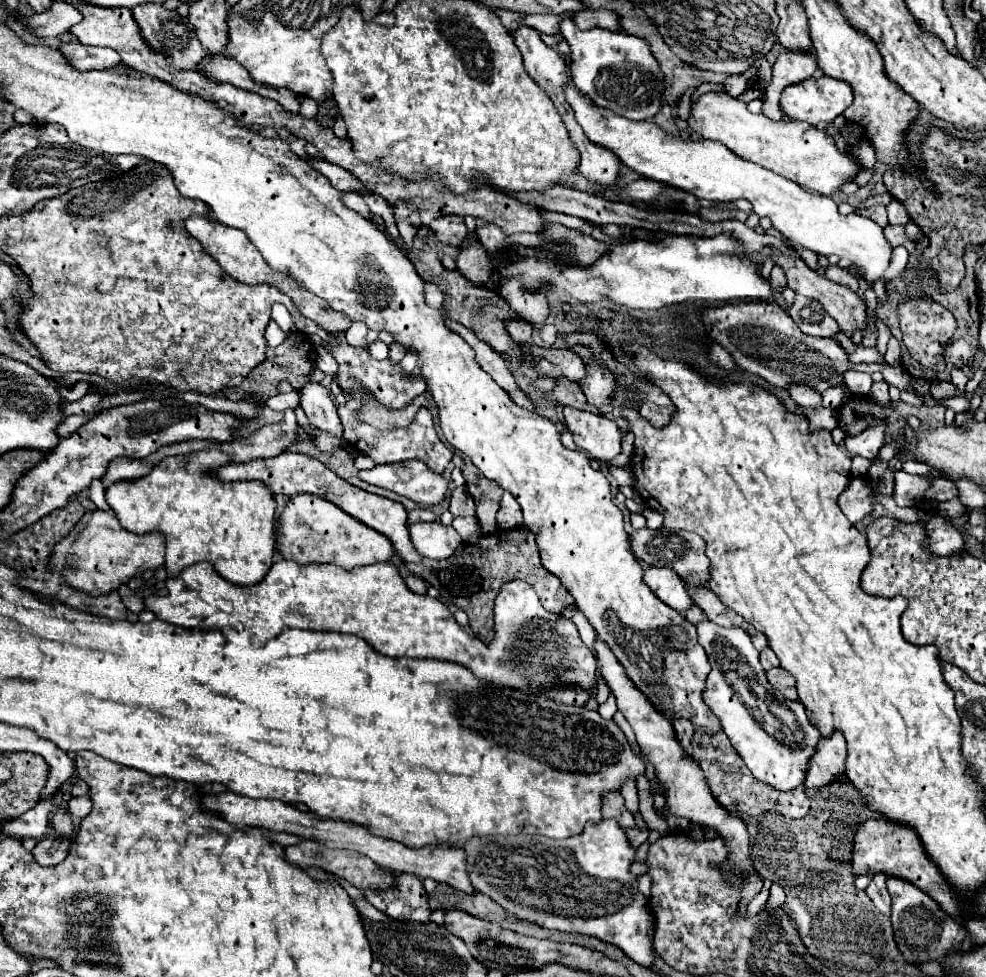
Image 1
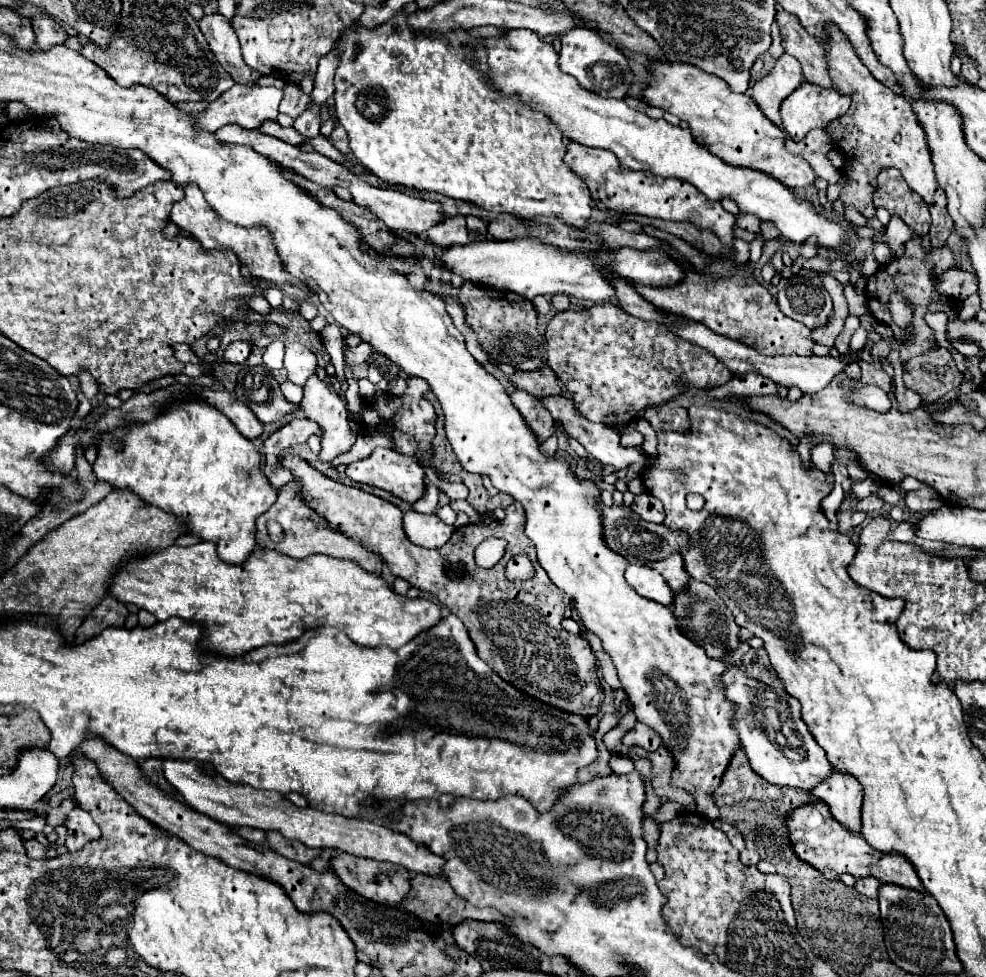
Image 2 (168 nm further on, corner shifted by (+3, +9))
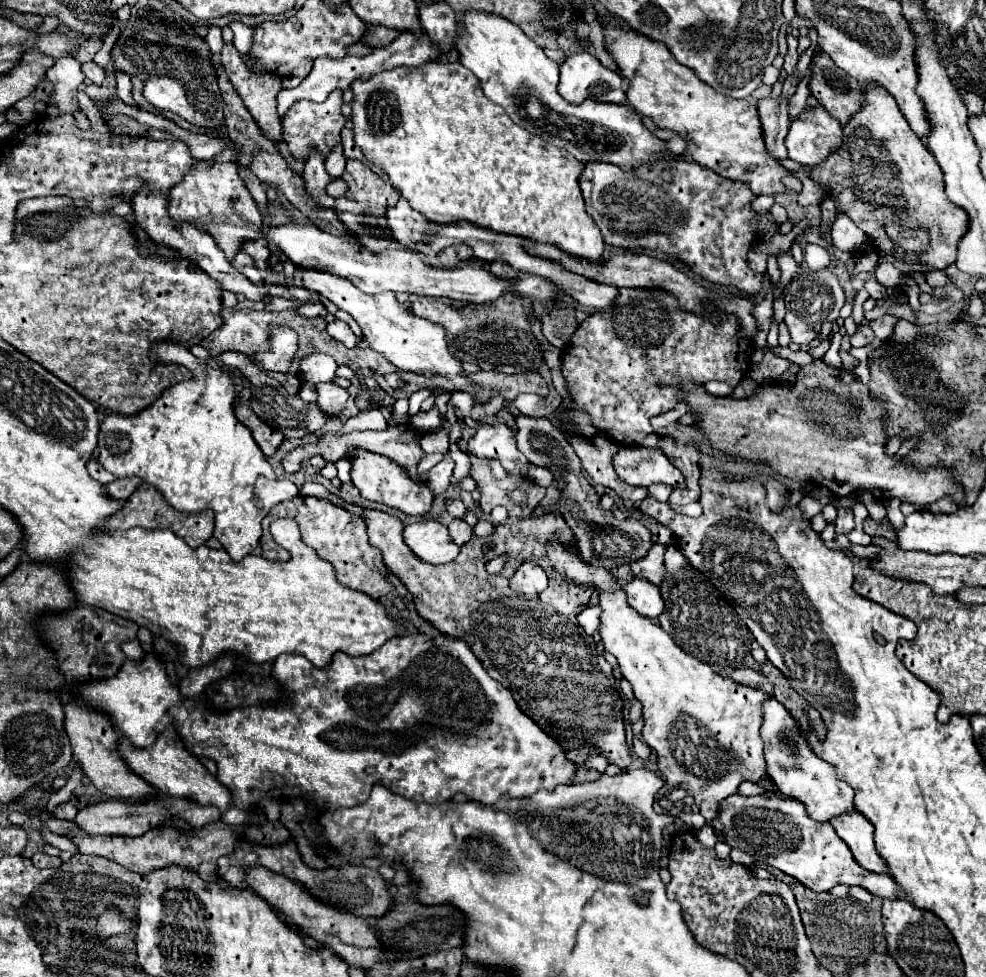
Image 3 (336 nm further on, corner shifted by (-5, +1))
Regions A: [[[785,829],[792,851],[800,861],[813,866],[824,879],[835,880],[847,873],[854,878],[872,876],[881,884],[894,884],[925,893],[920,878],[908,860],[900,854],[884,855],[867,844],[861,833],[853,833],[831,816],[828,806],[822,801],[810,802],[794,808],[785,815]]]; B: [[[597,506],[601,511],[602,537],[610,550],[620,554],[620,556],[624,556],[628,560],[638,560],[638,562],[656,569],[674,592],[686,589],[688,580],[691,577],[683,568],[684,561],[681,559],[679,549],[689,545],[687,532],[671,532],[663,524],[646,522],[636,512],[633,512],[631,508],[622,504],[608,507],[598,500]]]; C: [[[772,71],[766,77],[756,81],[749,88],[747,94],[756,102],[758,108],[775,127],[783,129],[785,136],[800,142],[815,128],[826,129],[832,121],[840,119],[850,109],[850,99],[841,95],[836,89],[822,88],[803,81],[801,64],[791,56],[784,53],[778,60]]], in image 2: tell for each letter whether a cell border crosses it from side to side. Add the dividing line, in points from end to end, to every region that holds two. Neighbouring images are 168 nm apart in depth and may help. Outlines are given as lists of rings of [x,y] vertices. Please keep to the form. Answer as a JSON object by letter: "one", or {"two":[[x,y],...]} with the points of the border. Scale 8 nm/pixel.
{"A":"one","B":{"two":[[678,552],[675,551],[661,559],[650,561],[646,564]]},"C":{"two":[[803,81],[779,107],[783,128]]}}

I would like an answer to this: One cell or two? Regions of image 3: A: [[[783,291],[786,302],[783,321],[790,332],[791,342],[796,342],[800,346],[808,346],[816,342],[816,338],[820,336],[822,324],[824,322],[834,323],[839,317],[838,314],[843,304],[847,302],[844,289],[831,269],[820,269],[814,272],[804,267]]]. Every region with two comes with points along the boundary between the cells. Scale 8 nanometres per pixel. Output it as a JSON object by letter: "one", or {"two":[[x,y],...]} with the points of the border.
{"A":"one"}

